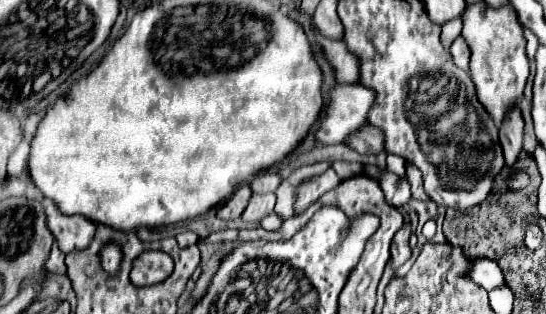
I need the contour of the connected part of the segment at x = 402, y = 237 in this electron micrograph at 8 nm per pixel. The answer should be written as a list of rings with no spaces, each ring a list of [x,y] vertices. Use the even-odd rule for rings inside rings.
[[[403,225],[391,241],[391,265],[393,265],[393,269],[399,269],[411,257],[409,235],[411,235],[411,227]]]

